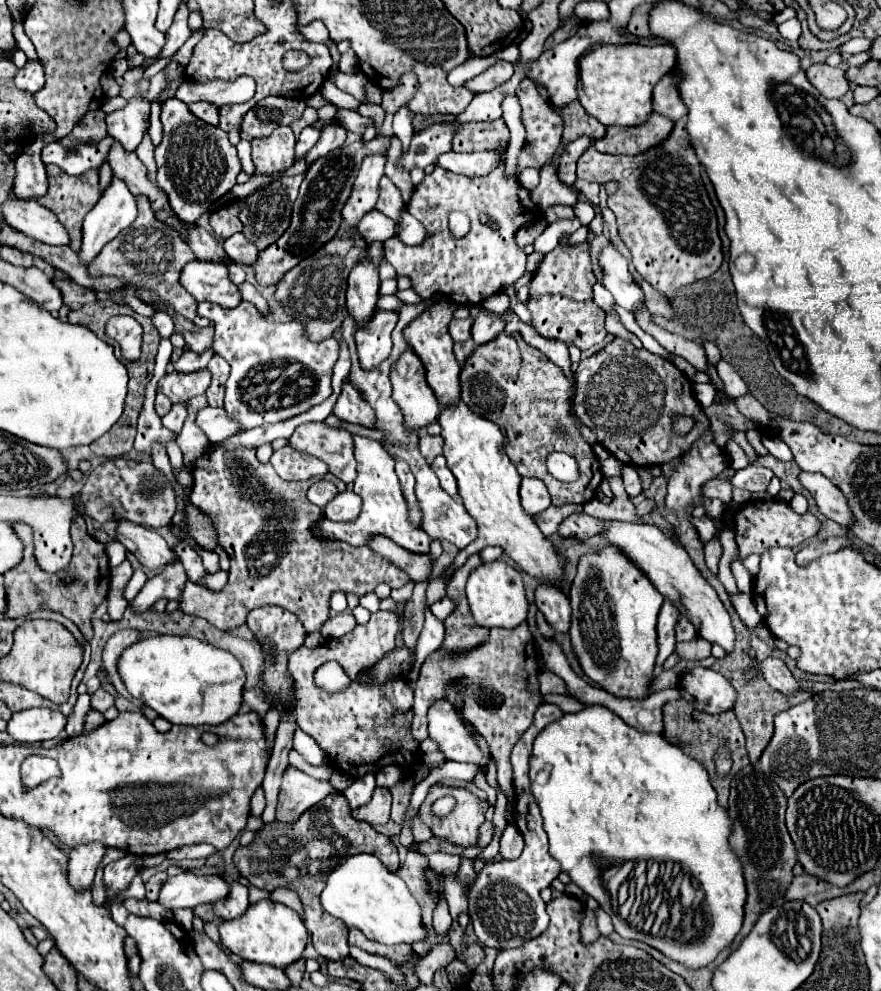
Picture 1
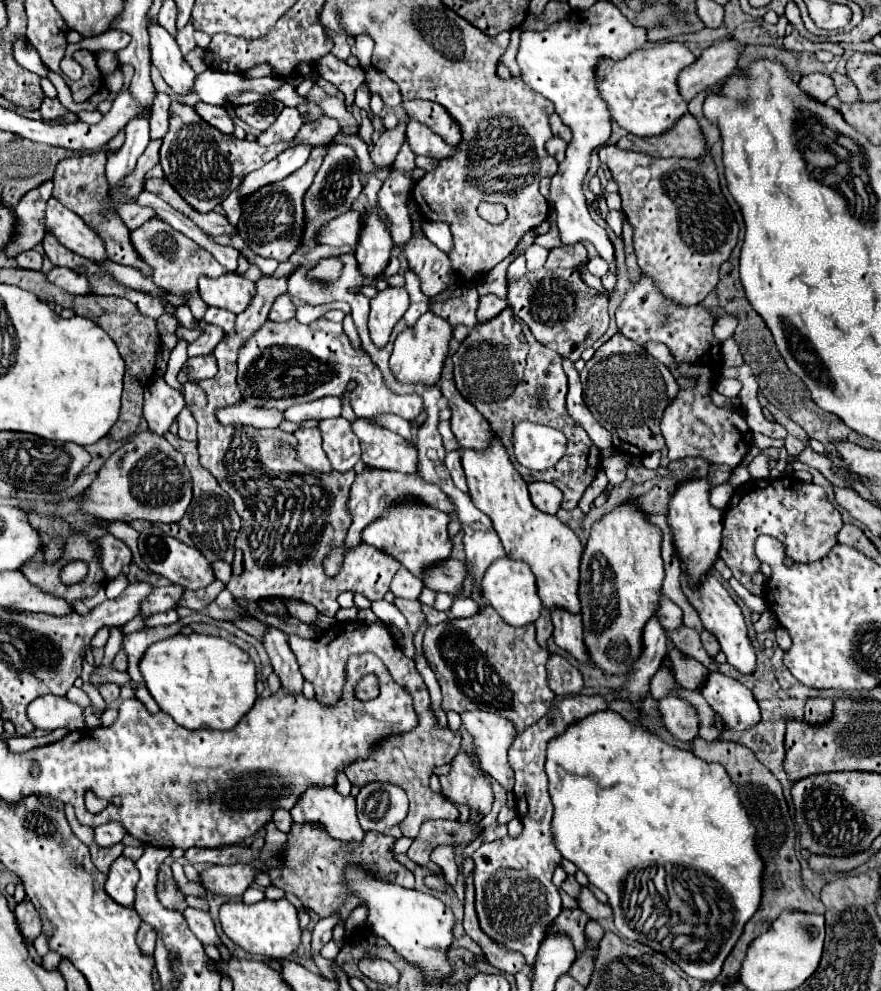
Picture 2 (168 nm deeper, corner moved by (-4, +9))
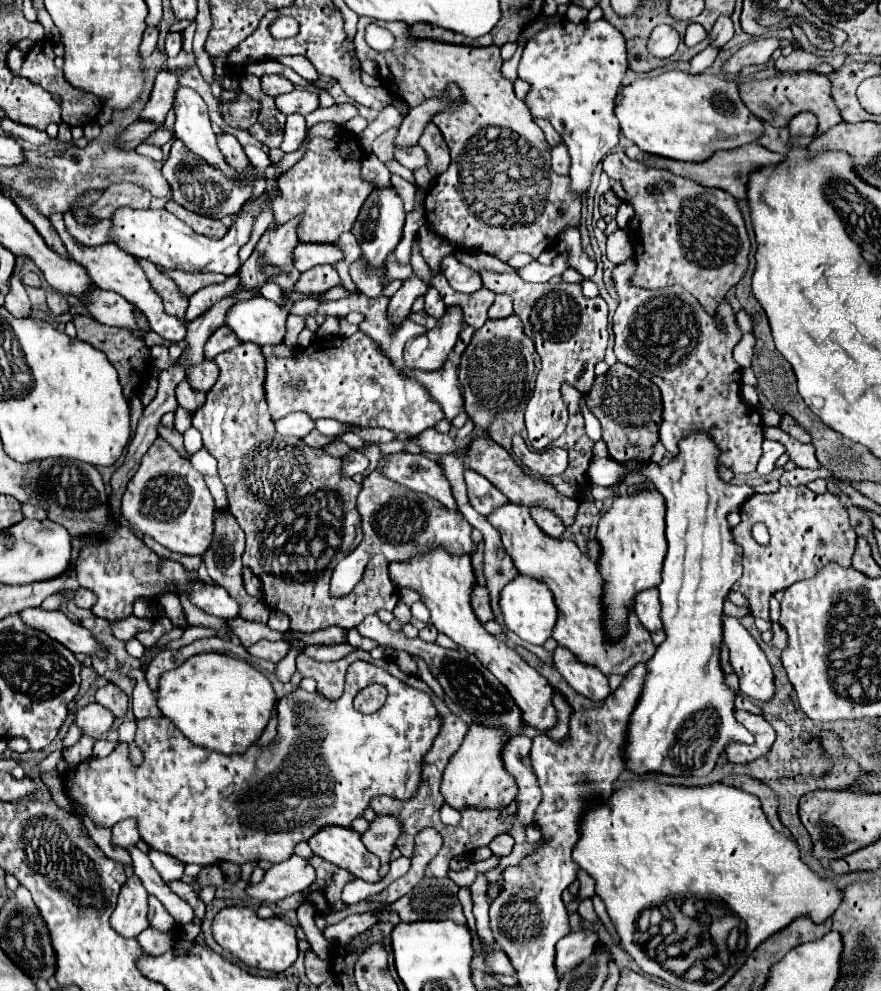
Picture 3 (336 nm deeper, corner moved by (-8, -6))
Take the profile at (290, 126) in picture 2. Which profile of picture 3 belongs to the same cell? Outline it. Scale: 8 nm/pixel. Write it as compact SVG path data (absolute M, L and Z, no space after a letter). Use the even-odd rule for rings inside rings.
M288 115L286 121L286 133L284 133L284 141L280 145L282 151L296 151L300 147L300 143L306 137L306 123L302 115Z

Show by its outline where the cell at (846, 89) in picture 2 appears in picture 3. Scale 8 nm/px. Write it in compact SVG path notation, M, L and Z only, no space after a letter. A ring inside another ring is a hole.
M778 71L774 77L768 79L748 79L740 83L740 95L744 105L762 121L770 123L772 127L786 127L790 119L802 111L812 111L818 119L818 131L814 135L820 137L824 131L834 127L842 121L836 103L830 97L830 81L826 75L818 75L812 71Z

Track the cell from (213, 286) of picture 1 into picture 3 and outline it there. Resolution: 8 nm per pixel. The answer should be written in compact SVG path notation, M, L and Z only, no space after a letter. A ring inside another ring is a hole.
M254 297L244 303L236 303L226 317L226 325L242 339L264 345L280 345L286 335L288 313L274 301Z

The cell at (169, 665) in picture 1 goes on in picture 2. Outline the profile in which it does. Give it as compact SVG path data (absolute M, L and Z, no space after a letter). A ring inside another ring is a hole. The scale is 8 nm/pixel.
M176 634L148 646L140 674L160 710L184 728L234 728L256 700L256 668L236 644L210 634Z

